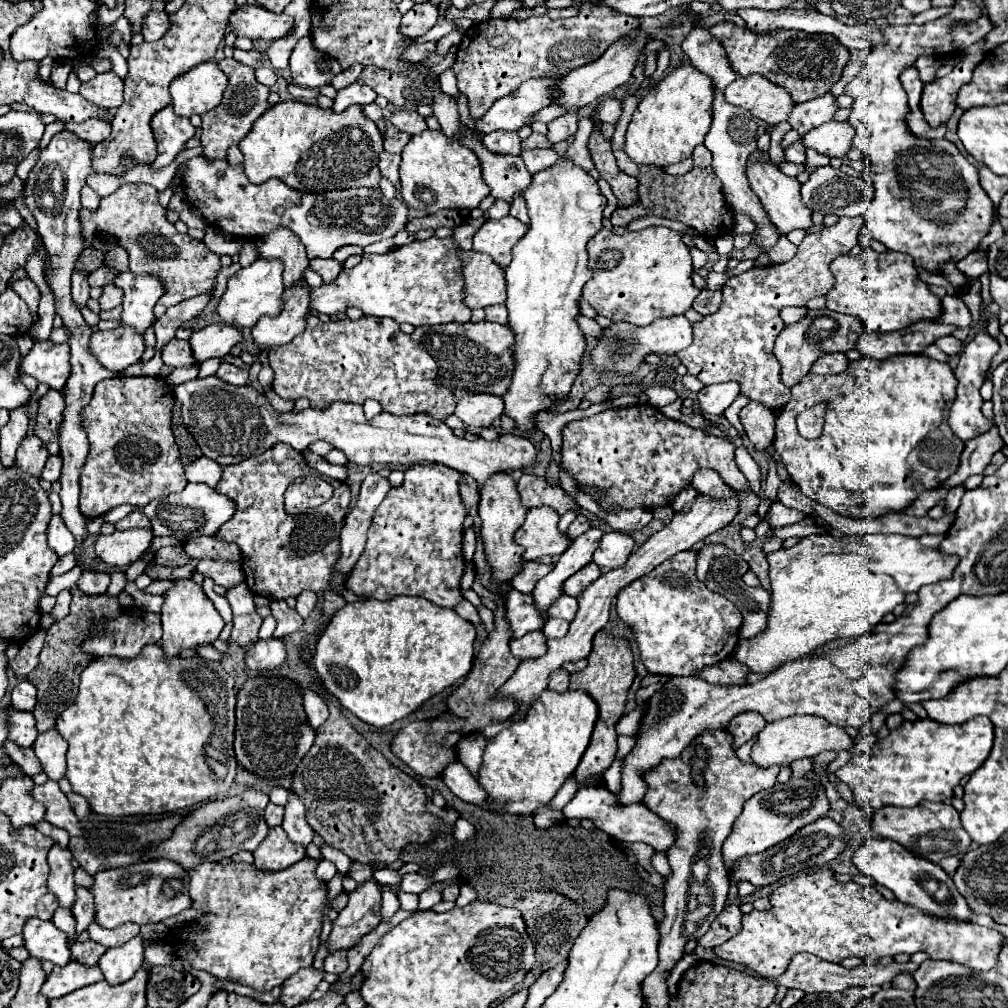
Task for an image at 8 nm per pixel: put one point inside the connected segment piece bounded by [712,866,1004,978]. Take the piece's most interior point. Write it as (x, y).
(814, 913)

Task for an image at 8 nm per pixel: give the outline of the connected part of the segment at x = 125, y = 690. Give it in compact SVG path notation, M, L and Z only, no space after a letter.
M144 646L140 656L104 656L90 662L80 676L76 702L56 722L56 730L68 742L66 778L72 790L88 798L92 810L104 816L166 814L186 810L212 796L226 794L234 782L234 704L236 688L232 676L220 662L200 656L174 656L164 662L160 646Z

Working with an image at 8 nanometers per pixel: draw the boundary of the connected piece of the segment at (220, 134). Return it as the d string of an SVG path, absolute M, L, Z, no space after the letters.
M224 58L218 62L220 70L228 76L228 88L224 92L224 98L222 102L202 114L202 136L200 136L200 142L204 146L204 156L210 158L210 160L216 160L216 158L226 158L226 150L228 146L232 144L238 144L252 128L252 124L256 122L256 118L260 118L266 110L268 110L268 86L260 84L256 78L254 78L254 70L250 66L244 66L240 62L236 62L234 58Z

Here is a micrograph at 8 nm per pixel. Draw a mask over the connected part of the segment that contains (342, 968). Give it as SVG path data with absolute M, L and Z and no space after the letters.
M336 952L332 956L326 956L324 960L324 972L332 972L336 976L340 976L342 972L346 972L348 962L346 962L346 952Z

